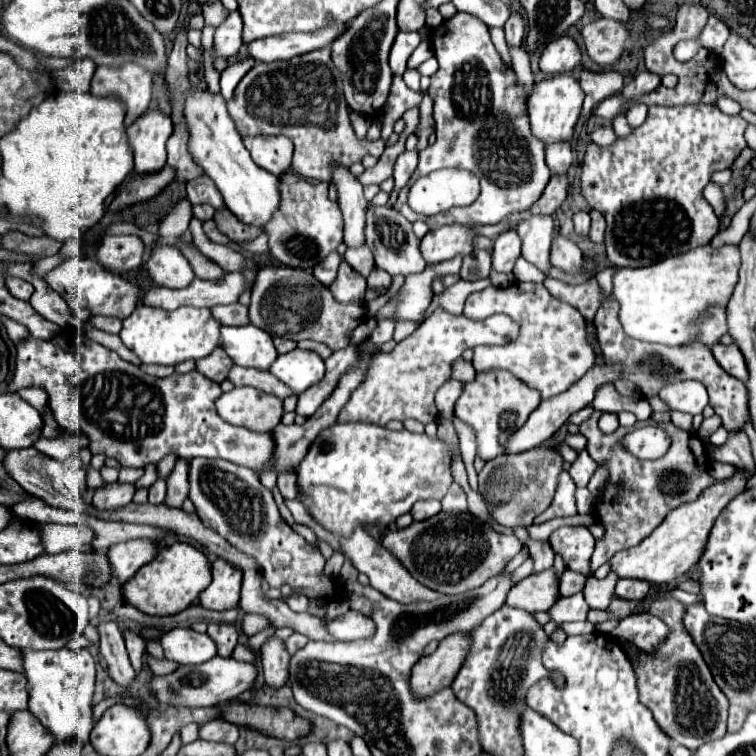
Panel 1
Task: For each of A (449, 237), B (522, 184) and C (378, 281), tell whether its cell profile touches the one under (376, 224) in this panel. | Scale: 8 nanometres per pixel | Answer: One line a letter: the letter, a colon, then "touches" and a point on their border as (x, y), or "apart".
A: touches (422, 254)
B: touches (401, 214)
C: touches (385, 270)

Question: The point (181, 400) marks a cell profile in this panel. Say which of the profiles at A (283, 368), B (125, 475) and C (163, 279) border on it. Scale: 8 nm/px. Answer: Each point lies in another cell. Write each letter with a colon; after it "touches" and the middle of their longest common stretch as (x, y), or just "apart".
A: apart
B: touches (132, 466)
C: apart

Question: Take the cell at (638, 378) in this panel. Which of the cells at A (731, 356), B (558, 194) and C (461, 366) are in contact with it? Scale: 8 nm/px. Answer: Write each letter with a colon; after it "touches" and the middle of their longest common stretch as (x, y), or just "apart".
A: touches (724, 369)
B: apart
C: apart

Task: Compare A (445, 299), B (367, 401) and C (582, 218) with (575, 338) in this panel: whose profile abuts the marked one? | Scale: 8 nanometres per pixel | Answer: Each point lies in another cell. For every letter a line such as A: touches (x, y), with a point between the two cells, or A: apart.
A: touches (468, 296)
B: touches (506, 342)
C: apart

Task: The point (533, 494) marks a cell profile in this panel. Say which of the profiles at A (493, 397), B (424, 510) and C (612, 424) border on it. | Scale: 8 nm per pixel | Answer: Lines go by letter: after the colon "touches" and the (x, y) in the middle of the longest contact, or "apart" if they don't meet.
A: touches (495, 457)
B: apart
C: apart

